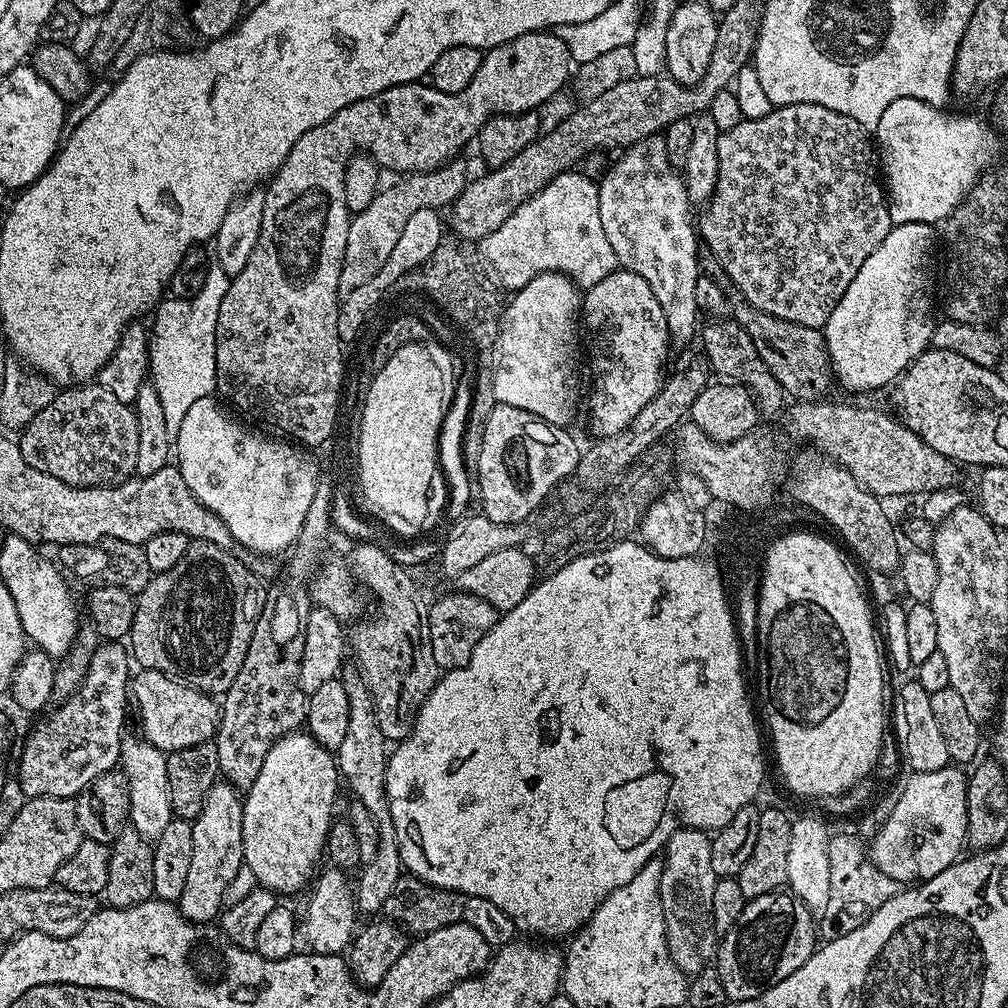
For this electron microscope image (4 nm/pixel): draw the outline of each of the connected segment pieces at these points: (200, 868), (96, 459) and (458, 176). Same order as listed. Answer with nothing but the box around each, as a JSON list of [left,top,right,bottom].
[[178,782,244,924],[18,382,138,488],[338,158,470,297]]

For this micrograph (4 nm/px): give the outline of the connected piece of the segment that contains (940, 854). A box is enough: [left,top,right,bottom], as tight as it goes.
[870,767,968,882]

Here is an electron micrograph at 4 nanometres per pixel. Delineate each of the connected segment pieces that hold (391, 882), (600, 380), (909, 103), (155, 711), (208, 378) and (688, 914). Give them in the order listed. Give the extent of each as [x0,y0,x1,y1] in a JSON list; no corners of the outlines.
[[334,667,402,915],[582,270,670,437],[874,98,1001,226],[130,668,221,754],[148,267,229,438],[660,828,718,974]]

